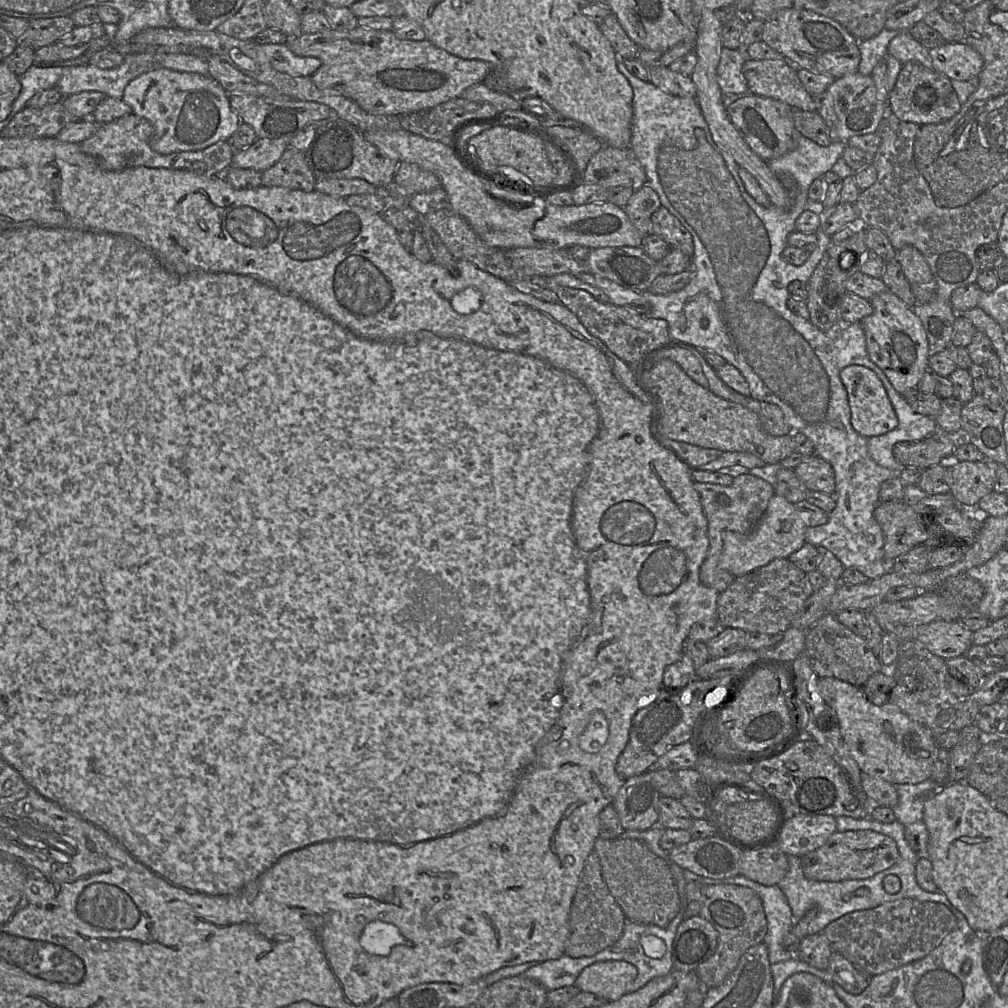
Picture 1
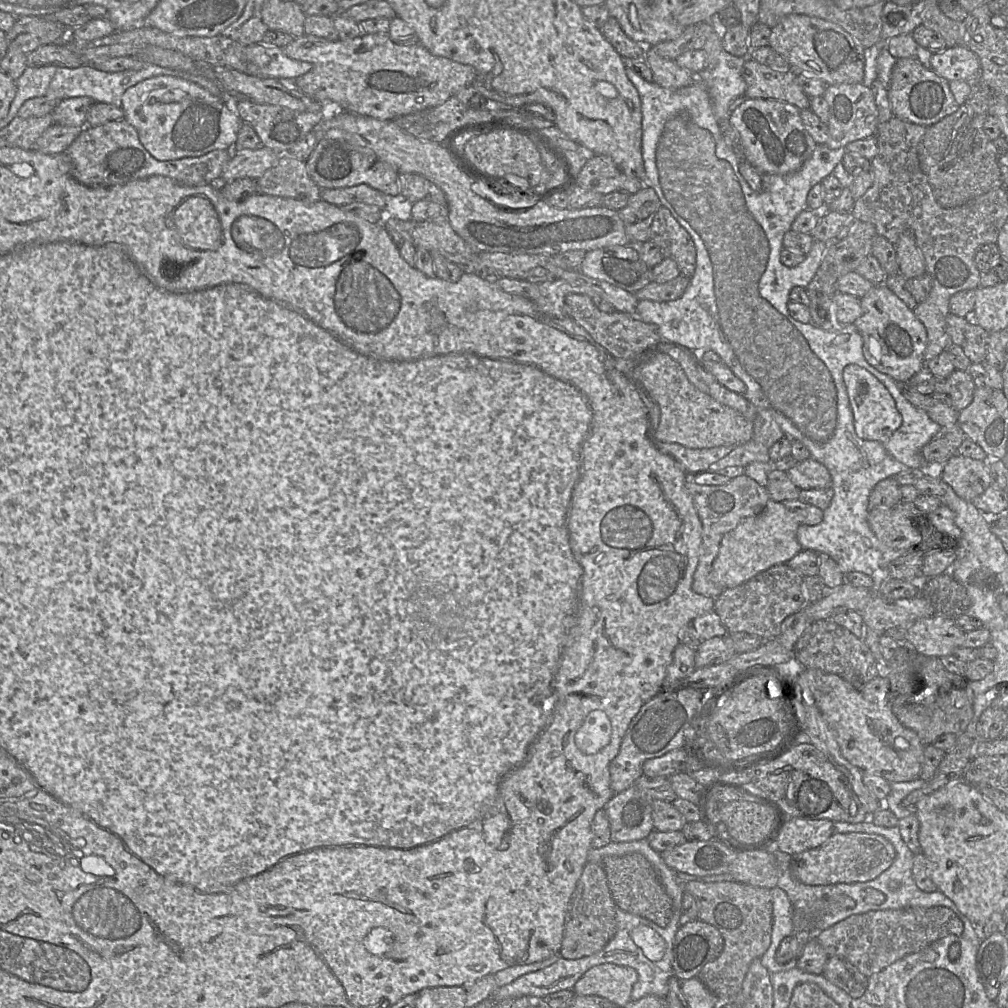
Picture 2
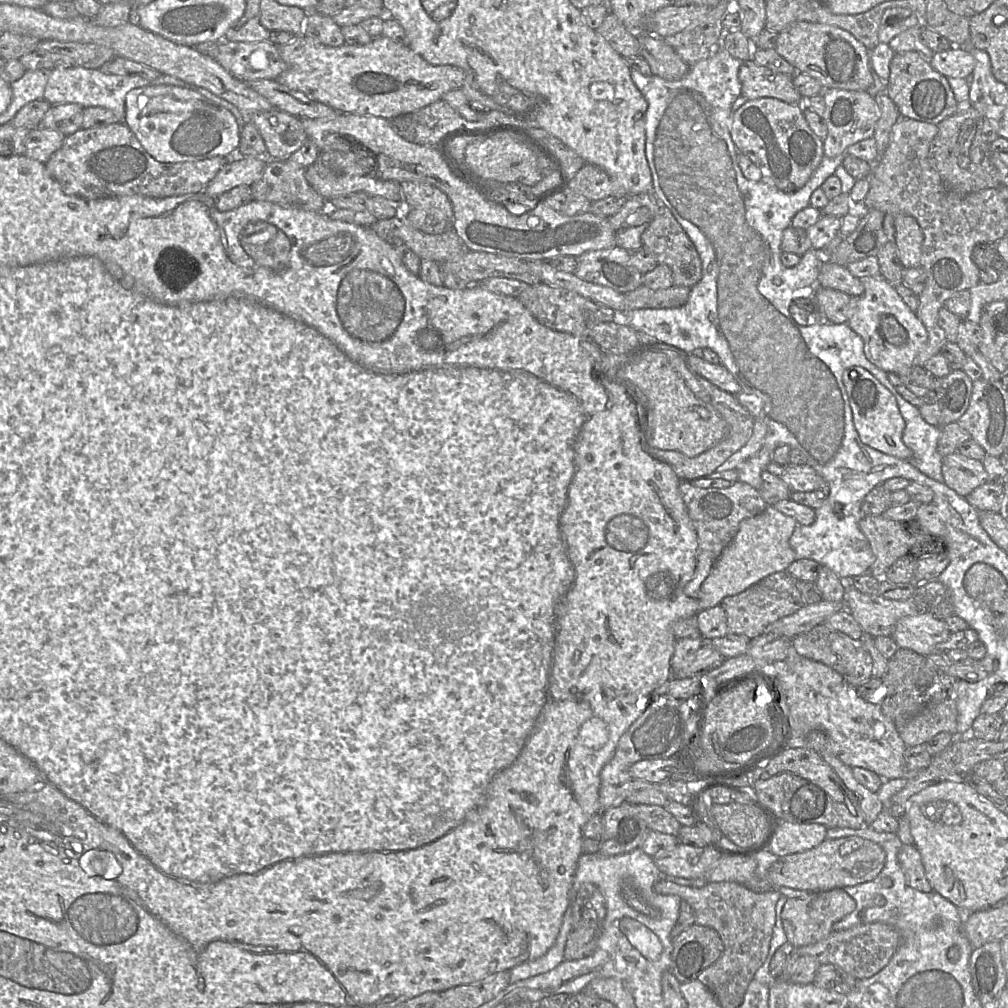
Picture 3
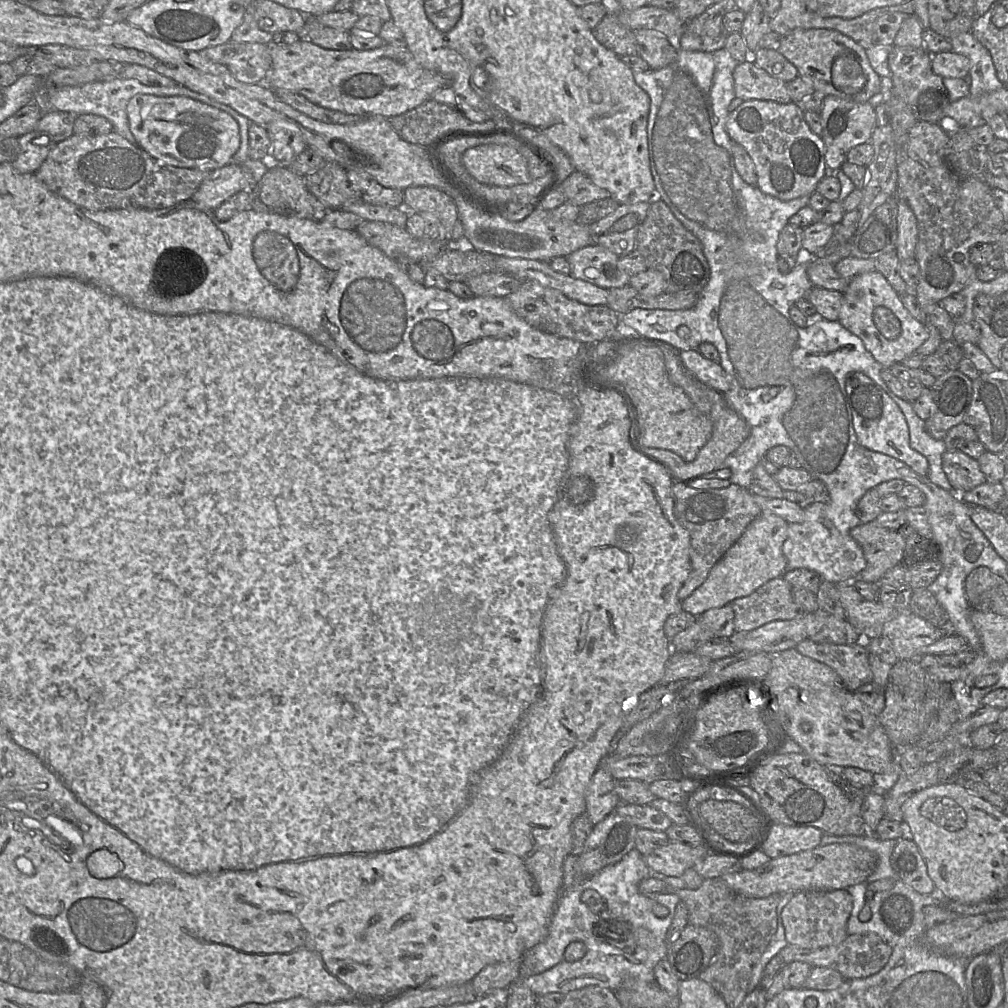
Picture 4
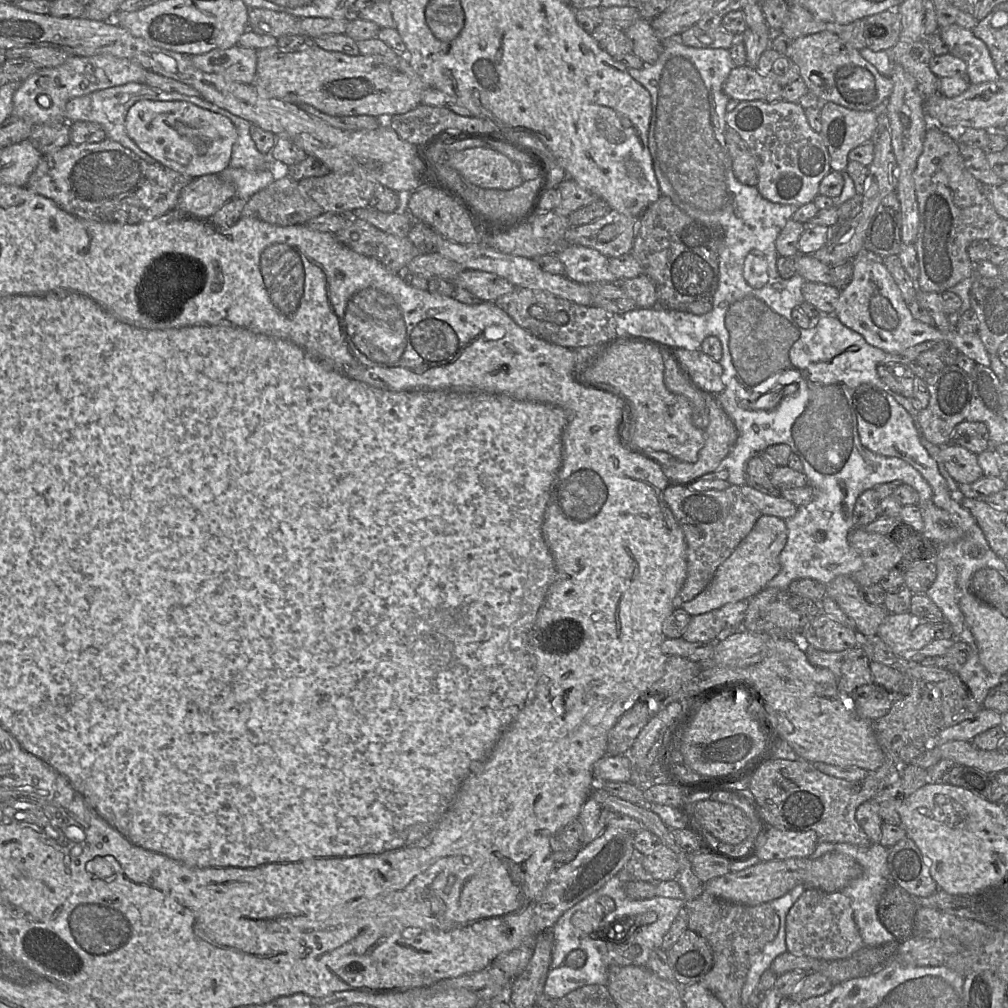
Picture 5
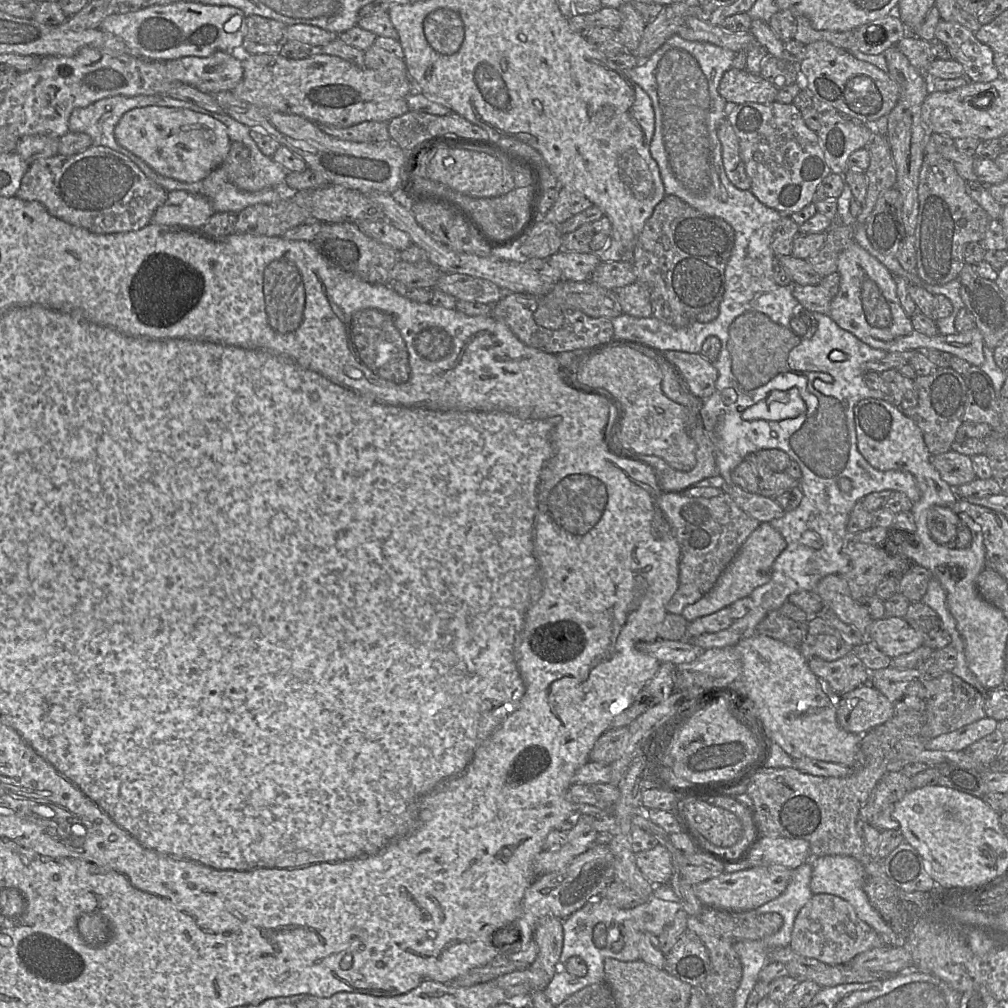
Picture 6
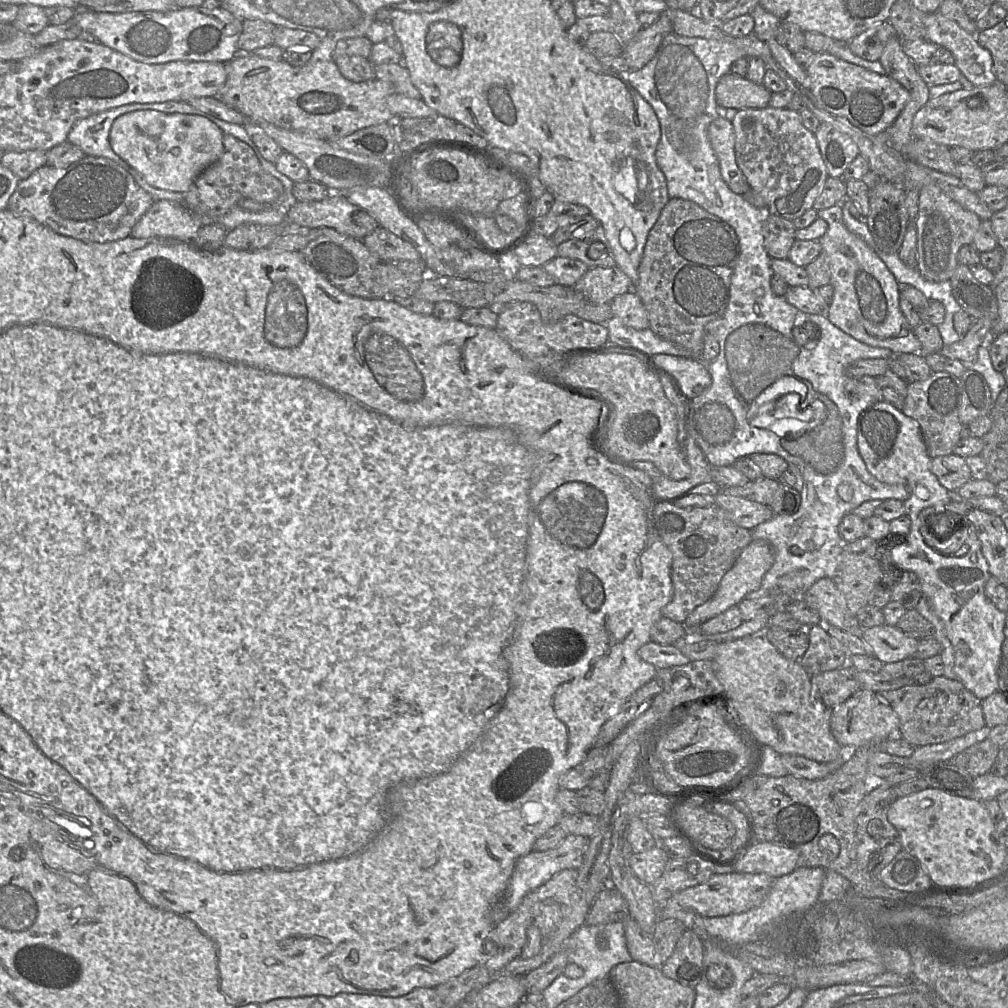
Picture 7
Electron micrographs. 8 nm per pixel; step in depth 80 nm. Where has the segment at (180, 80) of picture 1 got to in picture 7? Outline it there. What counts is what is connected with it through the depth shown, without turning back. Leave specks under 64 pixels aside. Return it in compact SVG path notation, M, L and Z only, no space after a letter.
M137 110L123 114L113 122L109 141L128 169L136 170L148 184L163 190L185 192L208 166L221 157L224 151L223 135L222 130L204 116Z

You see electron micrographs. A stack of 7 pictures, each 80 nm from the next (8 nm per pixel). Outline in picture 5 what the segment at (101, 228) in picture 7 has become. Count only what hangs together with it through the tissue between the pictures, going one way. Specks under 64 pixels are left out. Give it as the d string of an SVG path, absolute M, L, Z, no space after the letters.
M105 138L97 143L69 143L43 155L25 187L81 219L138 224L173 210L181 191L192 180L154 159L142 159L120 143Z

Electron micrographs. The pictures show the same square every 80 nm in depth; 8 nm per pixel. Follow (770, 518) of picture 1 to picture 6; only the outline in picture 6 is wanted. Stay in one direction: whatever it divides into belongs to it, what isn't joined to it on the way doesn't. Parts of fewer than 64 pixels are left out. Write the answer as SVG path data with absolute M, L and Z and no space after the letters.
M760 522L724 568L714 586L698 601L687 605L681 615L687 622L691 622L729 607L739 599L748 597L753 590L770 580L774 561L785 548L786 541L783 536L769 522Z

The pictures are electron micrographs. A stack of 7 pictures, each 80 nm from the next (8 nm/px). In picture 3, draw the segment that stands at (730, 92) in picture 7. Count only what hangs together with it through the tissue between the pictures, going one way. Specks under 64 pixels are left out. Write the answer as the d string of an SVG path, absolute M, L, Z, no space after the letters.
M750 59L742 61L738 77L741 82L741 95L747 100L775 98L788 104L804 102L793 84L793 76L772 71Z

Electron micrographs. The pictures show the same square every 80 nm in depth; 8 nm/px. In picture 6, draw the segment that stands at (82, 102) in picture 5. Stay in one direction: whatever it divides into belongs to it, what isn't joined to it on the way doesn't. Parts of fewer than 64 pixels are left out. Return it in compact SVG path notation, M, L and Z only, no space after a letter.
M138 95L138 96L113 96L104 98L94 102L93 104L83 107L76 108L72 111L69 118L69 131L71 132L82 132L88 134L92 138L92 146L105 146L114 151L117 151L131 160L131 154L126 152L126 148L122 147L115 138L114 129L117 123L120 121L121 117L128 111L141 108L146 106L163 106L163 107L173 107L181 109L189 109L194 112L201 114L212 114L210 111L206 111L205 108L186 102L183 100L175 99L166 95Z

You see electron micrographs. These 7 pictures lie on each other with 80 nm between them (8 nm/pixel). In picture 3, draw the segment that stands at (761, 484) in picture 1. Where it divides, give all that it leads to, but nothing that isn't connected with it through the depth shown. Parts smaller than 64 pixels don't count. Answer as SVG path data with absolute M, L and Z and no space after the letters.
M681 480L679 491L698 539L696 568L693 577L684 588L684 593L697 599L701 584L709 575L722 550L737 533L740 522L761 513L767 503L761 497L758 489L738 480L727 488L699 488L690 481Z

